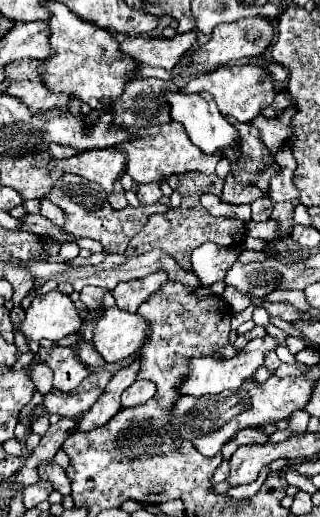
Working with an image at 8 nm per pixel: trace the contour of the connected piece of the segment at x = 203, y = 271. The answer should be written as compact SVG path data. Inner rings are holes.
M202 244L192 252L192 272L200 280L200 288L208 288L222 280L234 260L238 258L238 248L218 248L216 244Z

